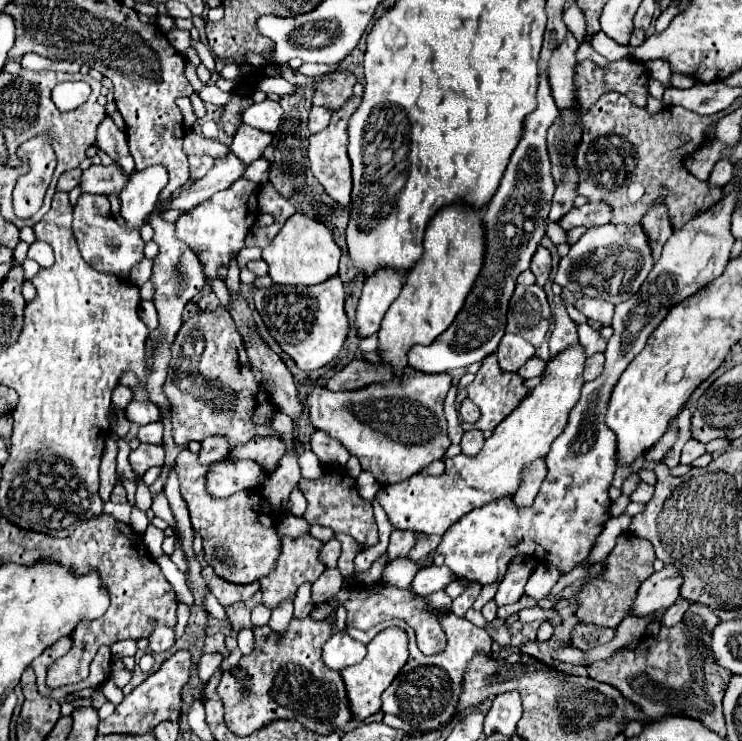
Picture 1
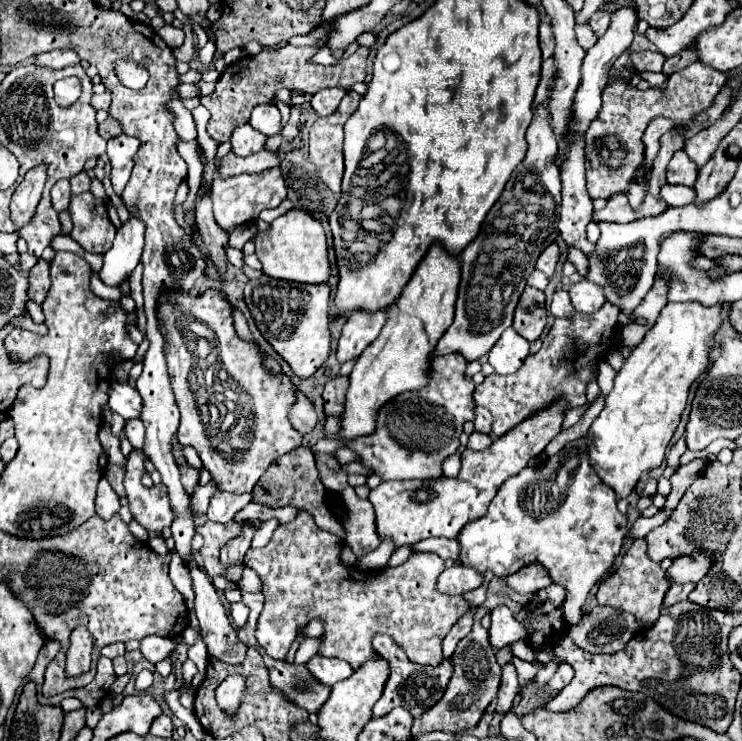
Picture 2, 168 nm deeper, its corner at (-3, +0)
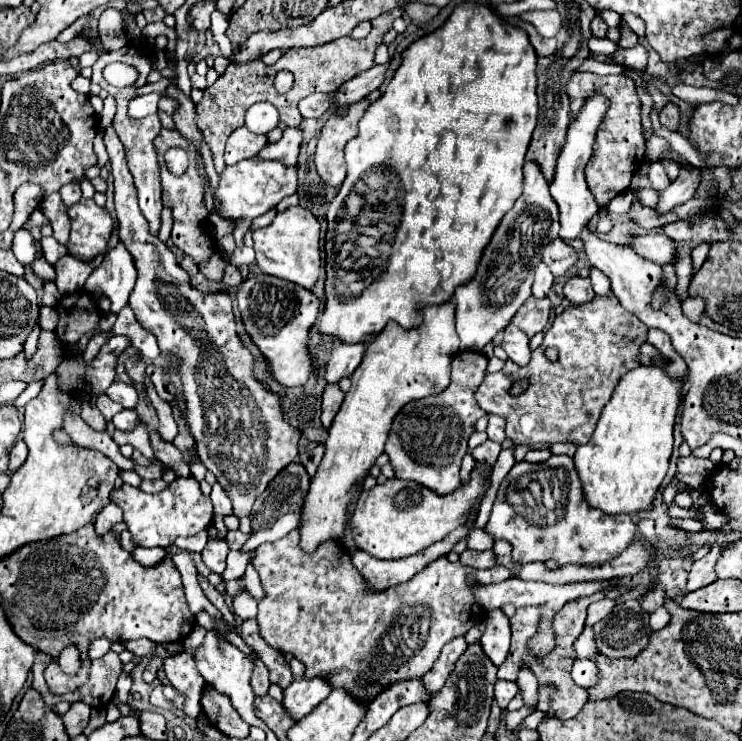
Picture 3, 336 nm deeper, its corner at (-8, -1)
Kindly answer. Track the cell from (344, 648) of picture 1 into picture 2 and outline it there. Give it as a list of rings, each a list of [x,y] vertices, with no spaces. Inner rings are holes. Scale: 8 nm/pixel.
[[[313,656],[307,662],[307,670],[319,684],[327,684],[327,686],[333,686],[353,674],[353,668],[347,662],[337,658],[321,658],[321,656]]]

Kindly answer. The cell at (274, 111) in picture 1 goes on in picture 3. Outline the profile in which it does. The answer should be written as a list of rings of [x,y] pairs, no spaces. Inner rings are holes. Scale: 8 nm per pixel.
[[[256,103],[246,113],[246,127],[252,133],[270,133],[280,123],[278,109],[272,103]]]

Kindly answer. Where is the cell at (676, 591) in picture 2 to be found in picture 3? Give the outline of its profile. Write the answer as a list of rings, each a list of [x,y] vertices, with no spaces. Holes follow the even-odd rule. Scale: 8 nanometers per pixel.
[[[716,543],[710,551],[708,557],[702,557],[700,561],[696,561],[690,569],[690,575],[688,575],[688,583],[686,583],[686,593],[690,591],[696,591],[696,589],[702,589],[706,587],[708,583],[712,583],[716,579],[716,573],[712,573],[712,565],[716,561],[716,553],[720,551],[720,547],[726,545],[726,543]]]

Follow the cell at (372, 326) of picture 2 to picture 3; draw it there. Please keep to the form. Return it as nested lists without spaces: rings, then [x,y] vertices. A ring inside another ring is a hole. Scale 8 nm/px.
[[[344,341],[334,343],[332,357],[330,357],[328,367],[326,367],[328,383],[338,383],[340,377],[352,375],[354,369],[362,361],[364,349],[366,349],[366,343],[344,343]]]

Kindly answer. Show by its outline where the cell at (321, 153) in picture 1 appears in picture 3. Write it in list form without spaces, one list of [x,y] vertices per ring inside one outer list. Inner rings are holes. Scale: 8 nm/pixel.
[[[358,101],[348,107],[346,115],[332,113],[326,125],[322,127],[322,135],[316,145],[316,169],[320,177],[332,185],[340,187],[346,177],[346,161],[344,161],[344,145],[358,133],[358,121],[362,119],[366,107],[370,103]]]

